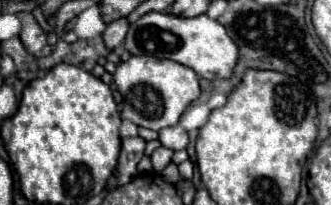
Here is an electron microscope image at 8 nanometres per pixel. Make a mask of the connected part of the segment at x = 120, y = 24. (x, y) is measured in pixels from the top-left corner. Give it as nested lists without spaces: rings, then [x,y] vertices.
[[[116,19],[116,21],[108,23],[106,29],[104,29],[104,33],[102,33],[104,45],[106,45],[110,51],[114,51],[116,47],[122,45],[122,41],[124,41],[124,37],[126,37],[126,31],[128,31],[128,21],[126,21],[126,19]]]

